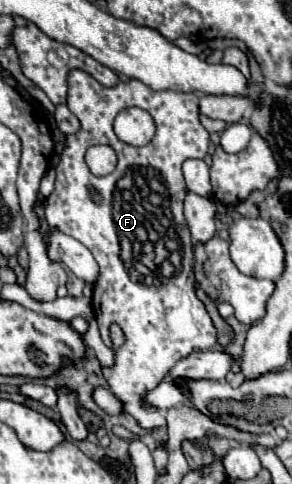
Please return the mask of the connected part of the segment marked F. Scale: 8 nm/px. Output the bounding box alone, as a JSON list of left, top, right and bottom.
[45,69,215,429]

